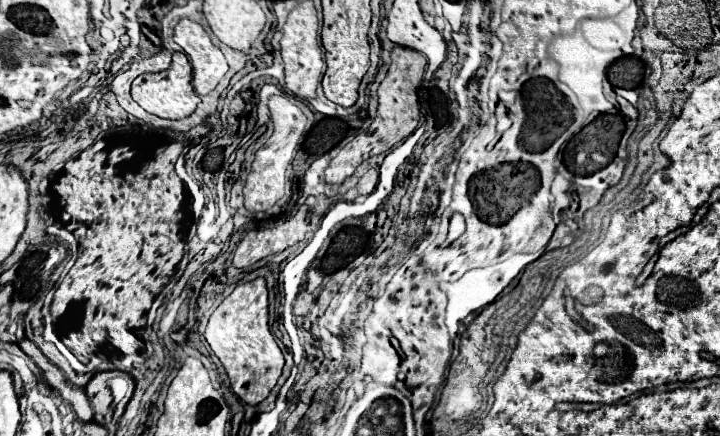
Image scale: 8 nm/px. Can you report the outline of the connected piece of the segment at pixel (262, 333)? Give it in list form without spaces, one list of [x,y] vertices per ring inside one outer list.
[[[263,278],[237,286],[211,314],[205,338],[221,360],[233,392],[251,406],[261,404],[271,390],[275,388],[281,370],[283,370],[283,354],[277,346],[275,338],[269,332],[269,312],[267,312],[267,286]]]

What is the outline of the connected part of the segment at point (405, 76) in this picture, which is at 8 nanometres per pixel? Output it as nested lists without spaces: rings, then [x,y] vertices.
[[[393,48],[391,52],[391,66],[381,82],[377,94],[379,94],[379,110],[377,116],[369,128],[369,132],[355,136],[341,152],[331,160],[331,164],[325,170],[325,182],[327,184],[341,184],[345,178],[349,178],[355,168],[365,162],[371,156],[377,156],[381,152],[389,152],[393,146],[401,144],[405,138],[413,134],[413,130],[419,124],[419,98],[417,98],[417,88],[423,80],[427,68],[427,60],[419,56],[419,52],[411,52],[411,48]]]

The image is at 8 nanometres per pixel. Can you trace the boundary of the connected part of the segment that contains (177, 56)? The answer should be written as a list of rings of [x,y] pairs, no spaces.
[[[175,52],[169,70],[135,78],[131,84],[131,98],[141,108],[145,108],[149,114],[155,114],[159,118],[183,120],[183,118],[191,116],[199,104],[199,96],[195,94],[195,90],[191,86],[191,64],[189,64],[189,60],[181,52]]]

